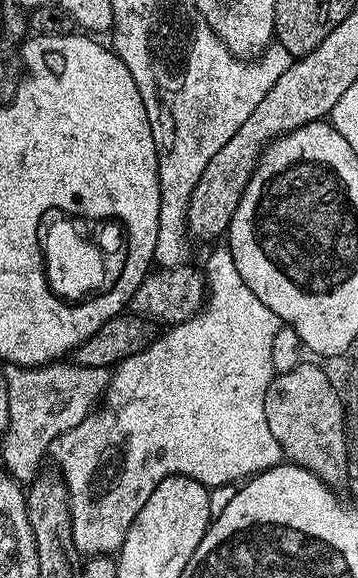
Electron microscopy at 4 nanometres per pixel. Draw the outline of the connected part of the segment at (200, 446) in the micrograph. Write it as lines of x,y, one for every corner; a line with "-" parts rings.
222,245
207,257
204,274
208,294
201,311
196,312
188,321
175,323
169,329
163,330
166,332
155,343
154,340
147,342
141,351
117,364
110,376
110,384
106,386
106,394
98,406
91,411
88,418
80,421
80,425
76,425
76,429
63,433
62,437
50,447
49,454
52,459
54,455
55,461
58,462
57,470
66,480
72,517
72,541
79,556
113,556
121,551
124,537
128,537
128,529
132,529
132,521
136,521
136,513
144,509
144,501
152,497
152,489
156,489
156,485
160,485
160,481
168,477
173,475
192,477
207,489
215,489
214,487
222,487
225,483
237,484
239,481
245,481
283,462
280,441
272,437
272,429
268,429
268,417
264,417
264,397
268,393
268,385
276,374
272,365
272,340
276,338
280,320
276,317
276,313
272,313
272,309
268,309
268,305
264,305
264,301
260,301
260,297
256,297
256,293
252,293
252,289
248,289
248,285
244,285
244,277
240,277
240,269
236,269
236,261
232,261
229,246

